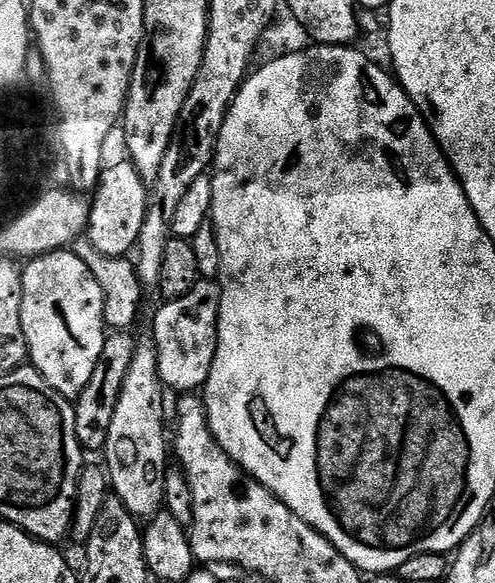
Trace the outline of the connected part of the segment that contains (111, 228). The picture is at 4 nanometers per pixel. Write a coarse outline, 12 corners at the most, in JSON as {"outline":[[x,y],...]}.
{"outline":[[129,162],[104,169],[88,201],[88,240],[128,257],[147,186]]}

